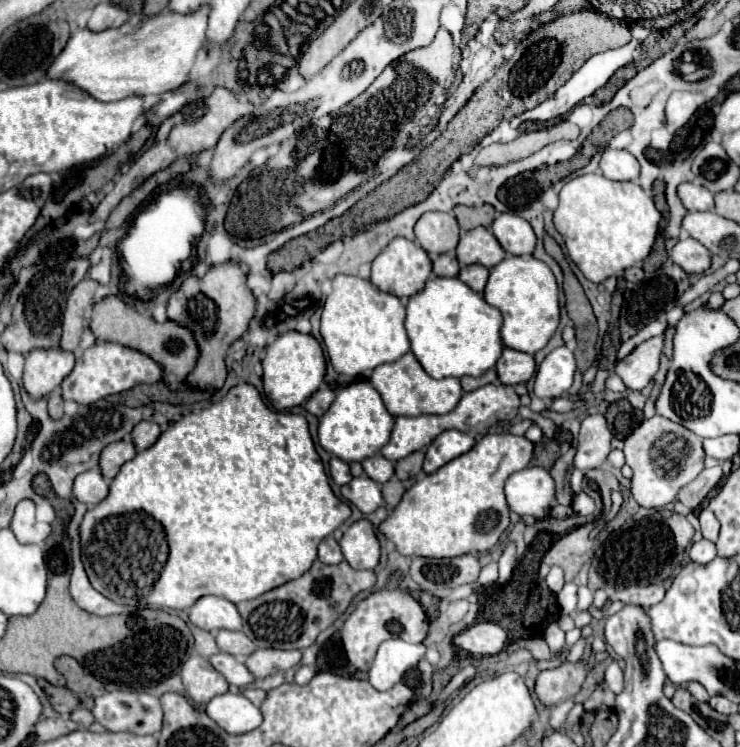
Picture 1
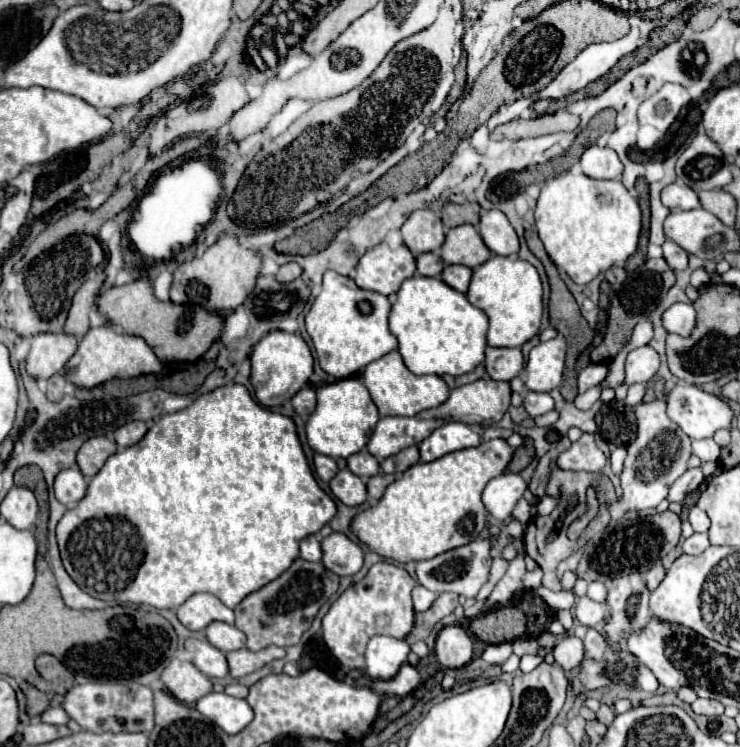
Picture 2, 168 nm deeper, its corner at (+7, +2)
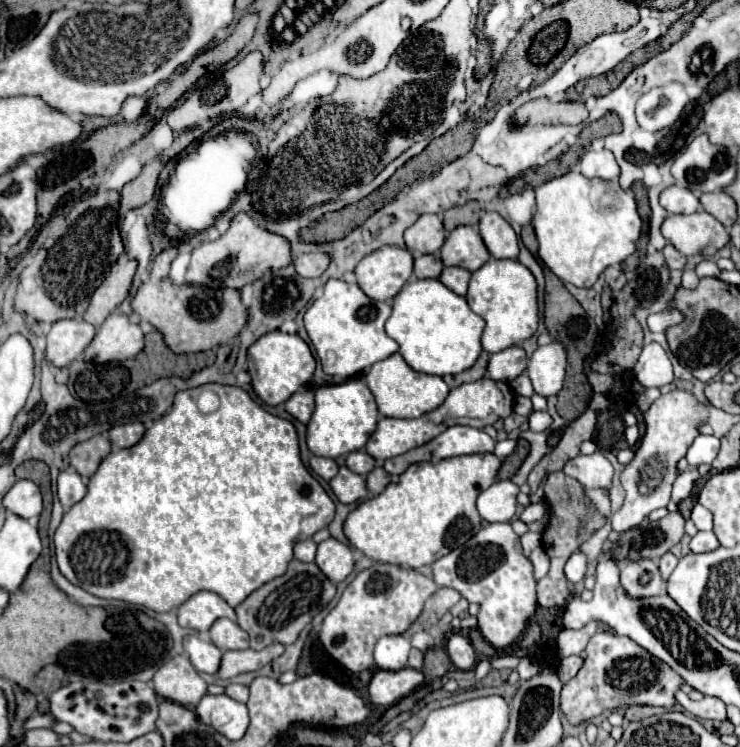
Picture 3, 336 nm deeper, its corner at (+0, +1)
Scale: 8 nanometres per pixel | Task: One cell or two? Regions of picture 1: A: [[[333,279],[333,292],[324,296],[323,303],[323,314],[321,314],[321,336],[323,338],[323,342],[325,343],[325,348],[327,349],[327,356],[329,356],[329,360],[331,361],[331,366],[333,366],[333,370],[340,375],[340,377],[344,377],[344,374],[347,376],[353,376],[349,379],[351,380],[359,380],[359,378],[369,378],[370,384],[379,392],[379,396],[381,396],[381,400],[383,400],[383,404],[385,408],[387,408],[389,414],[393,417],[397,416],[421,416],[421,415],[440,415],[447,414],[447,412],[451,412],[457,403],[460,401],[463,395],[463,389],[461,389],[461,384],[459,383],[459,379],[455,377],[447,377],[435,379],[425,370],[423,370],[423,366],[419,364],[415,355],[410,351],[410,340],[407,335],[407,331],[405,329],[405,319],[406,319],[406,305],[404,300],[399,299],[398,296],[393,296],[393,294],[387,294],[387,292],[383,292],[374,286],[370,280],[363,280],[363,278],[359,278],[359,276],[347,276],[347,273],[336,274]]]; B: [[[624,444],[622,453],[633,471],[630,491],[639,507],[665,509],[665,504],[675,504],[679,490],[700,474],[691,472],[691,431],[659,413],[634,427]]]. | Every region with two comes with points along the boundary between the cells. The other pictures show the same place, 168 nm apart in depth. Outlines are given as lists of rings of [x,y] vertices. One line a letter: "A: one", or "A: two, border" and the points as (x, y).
A: two, border (410, 351), (403, 353), (393, 361), (380, 363), (370, 373), (369, 377)
B: one

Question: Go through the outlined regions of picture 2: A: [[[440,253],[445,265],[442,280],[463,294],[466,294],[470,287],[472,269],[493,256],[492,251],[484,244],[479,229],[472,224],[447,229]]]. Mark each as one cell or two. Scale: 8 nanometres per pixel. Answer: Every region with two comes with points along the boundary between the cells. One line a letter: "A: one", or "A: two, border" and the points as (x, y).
A: two, border (445, 265), (462, 264), (467, 265), (471, 269)

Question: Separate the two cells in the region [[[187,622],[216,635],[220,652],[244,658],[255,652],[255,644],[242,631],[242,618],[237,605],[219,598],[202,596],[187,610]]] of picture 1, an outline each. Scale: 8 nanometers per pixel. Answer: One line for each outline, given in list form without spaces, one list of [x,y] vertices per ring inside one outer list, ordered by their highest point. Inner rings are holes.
[[[206,595],[199,598],[187,610],[186,620],[196,628],[214,634],[222,629],[242,631],[242,618],[237,605],[219,596]]]
[[[222,629],[216,631],[216,644],[220,652],[233,655],[233,657],[244,658],[255,652],[255,644],[251,642],[243,631]]]

